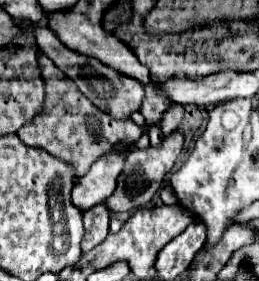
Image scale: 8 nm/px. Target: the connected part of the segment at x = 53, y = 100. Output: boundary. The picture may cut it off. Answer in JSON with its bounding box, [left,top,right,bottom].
[16,55,142,177]

